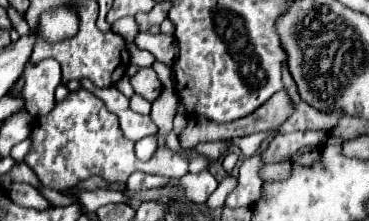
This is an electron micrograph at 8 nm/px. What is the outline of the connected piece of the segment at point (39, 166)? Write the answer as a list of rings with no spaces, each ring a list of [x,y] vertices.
[[[87,89],[71,93],[65,101],[57,103],[49,115],[39,117],[29,137],[33,139],[33,149],[25,157],[25,163],[37,173],[43,187],[55,191],[73,189],[93,175],[107,183],[125,183],[135,171],[167,177],[183,177],[187,173],[187,159],[171,149],[159,149],[151,161],[139,161],[133,153],[135,143],[125,139],[119,129],[117,115]]]

